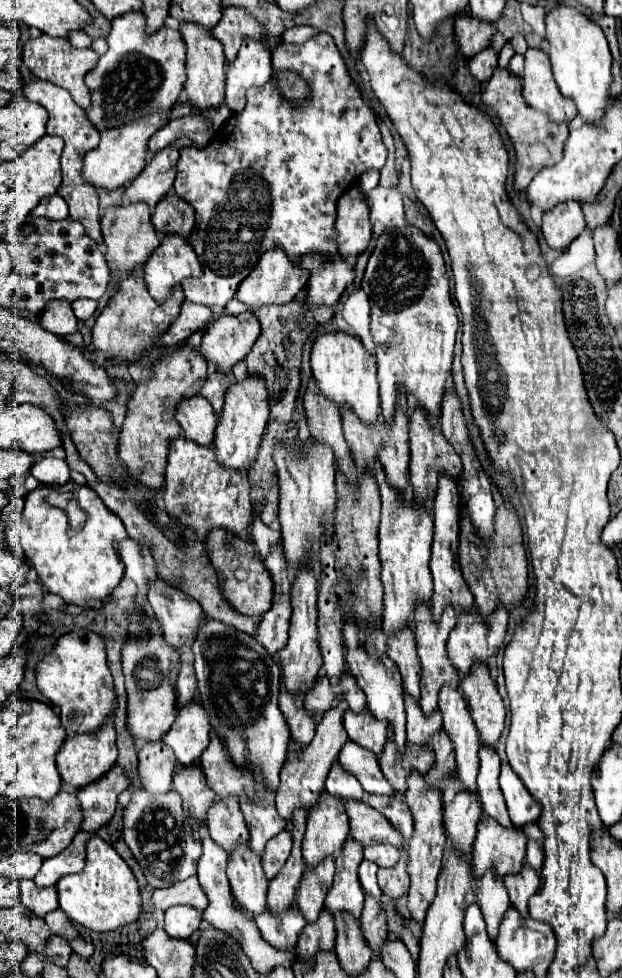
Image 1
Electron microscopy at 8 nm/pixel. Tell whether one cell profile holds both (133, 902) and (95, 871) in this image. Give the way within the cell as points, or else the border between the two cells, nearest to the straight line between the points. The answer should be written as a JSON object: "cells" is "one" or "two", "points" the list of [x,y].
{"cells":"one","points":[[97,864],[93,868]]}

